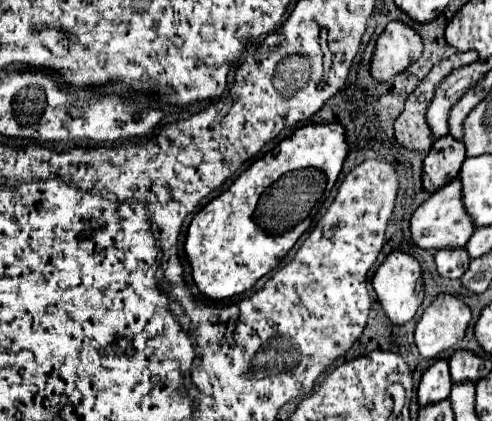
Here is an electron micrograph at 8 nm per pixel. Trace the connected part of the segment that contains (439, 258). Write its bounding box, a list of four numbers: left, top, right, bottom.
[436,248,470,278]

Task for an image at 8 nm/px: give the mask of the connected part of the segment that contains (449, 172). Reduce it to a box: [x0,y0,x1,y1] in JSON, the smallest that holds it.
[422,134,466,192]

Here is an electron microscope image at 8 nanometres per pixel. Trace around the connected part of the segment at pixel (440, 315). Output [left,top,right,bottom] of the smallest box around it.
[416,292,472,358]

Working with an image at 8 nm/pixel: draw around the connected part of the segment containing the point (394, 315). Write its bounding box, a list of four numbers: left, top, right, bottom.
[372,250,424,326]

